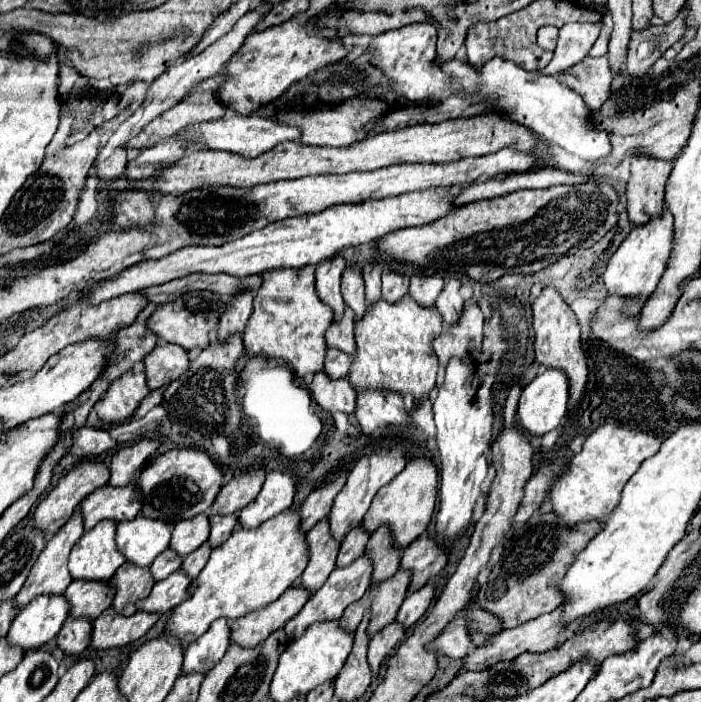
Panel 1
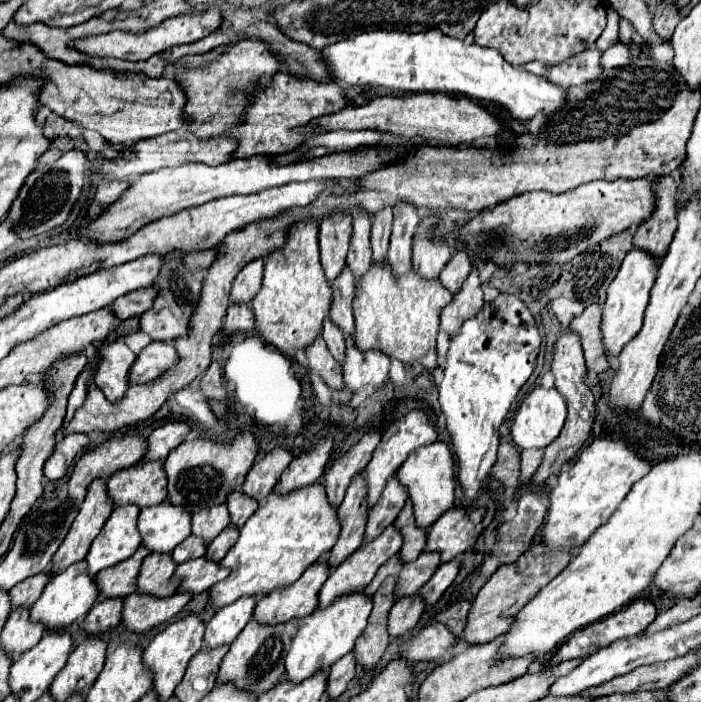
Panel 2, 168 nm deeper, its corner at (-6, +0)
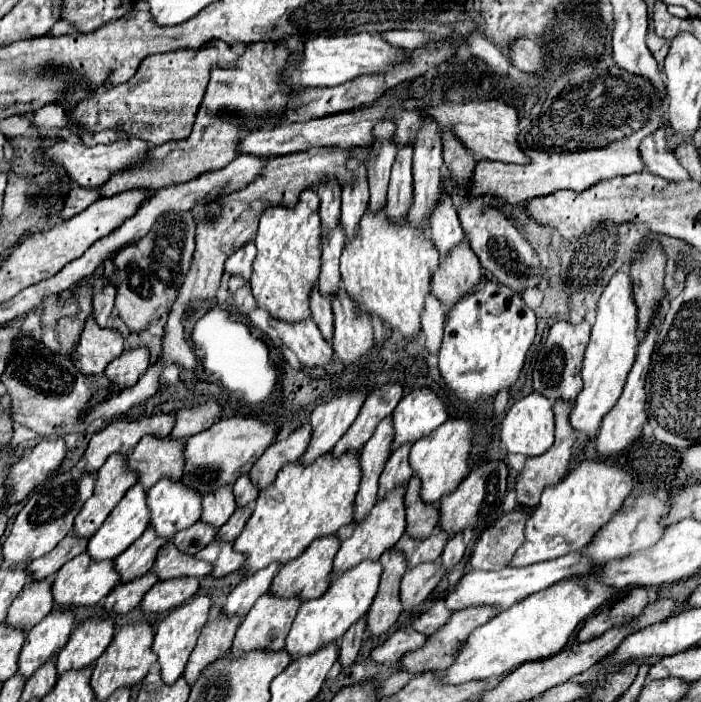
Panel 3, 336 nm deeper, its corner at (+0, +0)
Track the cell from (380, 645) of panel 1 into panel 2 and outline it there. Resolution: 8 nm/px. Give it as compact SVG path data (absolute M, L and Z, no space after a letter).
M421 592L399 598L389 614L389 636L397 638L409 632L419 622L423 610L425 610L425 600L421 598Z

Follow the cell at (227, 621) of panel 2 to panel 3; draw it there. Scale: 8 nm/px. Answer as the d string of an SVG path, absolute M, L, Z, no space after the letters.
M269 564L265 570L259 570L257 574L251 574L247 578L243 578L227 596L227 602L223 606L223 614L225 616L245 616L253 604L257 602L257 598L261 598L269 586L273 576L277 574L277 564Z

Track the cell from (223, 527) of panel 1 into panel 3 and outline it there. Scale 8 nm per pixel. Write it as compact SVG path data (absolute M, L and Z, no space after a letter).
M241 476L237 478L237 482L233 484L233 494L235 494L235 502L239 508L253 504L257 500L259 490L249 482L249 476Z

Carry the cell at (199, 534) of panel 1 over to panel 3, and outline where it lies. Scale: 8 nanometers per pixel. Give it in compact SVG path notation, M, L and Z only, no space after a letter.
M223 486L207 496L203 496L203 510L201 510L201 522L219 528L229 516L235 512L235 498L231 492L231 486Z

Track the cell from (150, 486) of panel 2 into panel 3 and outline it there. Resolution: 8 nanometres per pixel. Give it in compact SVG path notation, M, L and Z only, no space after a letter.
M141 438L131 454L127 454L127 468L137 474L137 482L149 490L161 478L177 482L183 468L183 444L169 438Z

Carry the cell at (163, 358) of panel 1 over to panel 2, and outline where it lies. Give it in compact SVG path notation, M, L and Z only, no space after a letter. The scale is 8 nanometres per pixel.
M151 342L141 350L137 360L131 366L129 382L145 384L155 380L163 370L169 370L175 364L175 346L167 342Z

